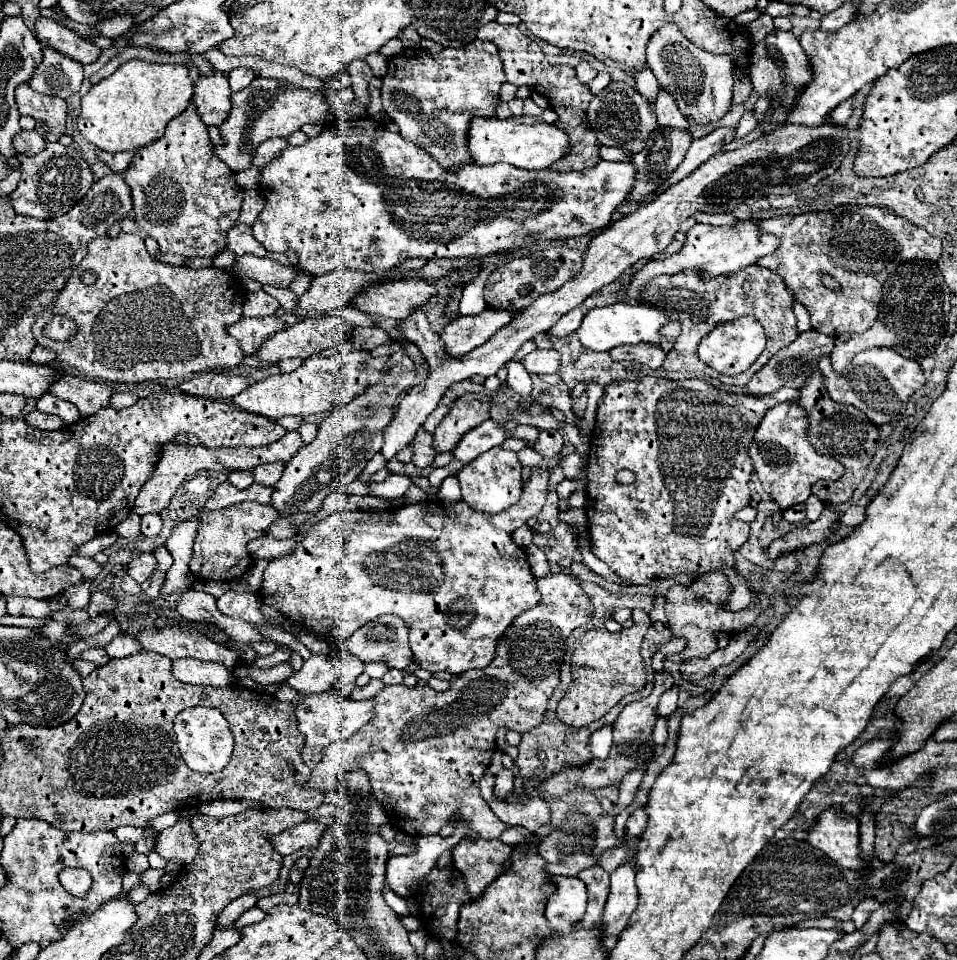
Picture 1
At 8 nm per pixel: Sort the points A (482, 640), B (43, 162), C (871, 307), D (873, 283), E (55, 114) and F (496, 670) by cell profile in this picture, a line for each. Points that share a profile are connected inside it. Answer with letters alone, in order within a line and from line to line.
A
B
C D
E
F

